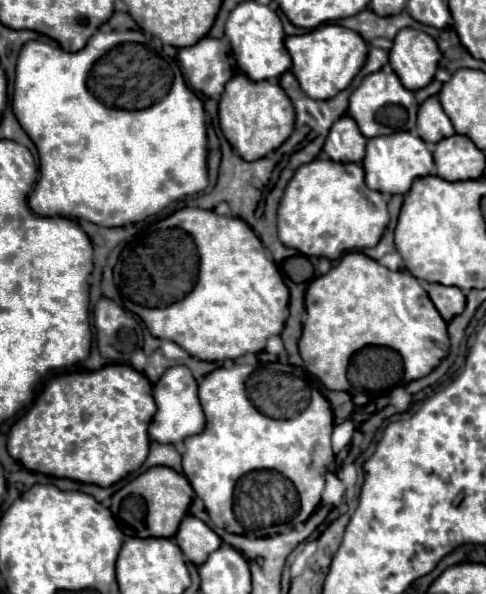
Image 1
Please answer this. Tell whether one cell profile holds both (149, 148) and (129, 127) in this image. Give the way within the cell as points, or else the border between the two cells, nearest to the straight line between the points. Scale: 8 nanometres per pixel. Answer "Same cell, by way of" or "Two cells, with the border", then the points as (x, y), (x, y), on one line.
Same cell, by way of (140, 137)

